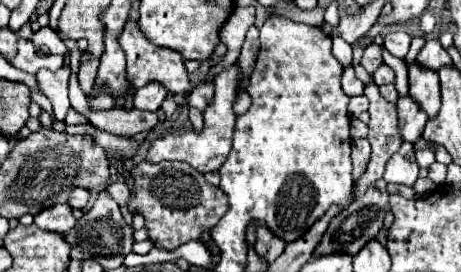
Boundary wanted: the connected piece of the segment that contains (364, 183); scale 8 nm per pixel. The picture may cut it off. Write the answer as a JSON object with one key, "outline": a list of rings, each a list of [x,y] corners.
{"outline":[[[374,81],[364,85],[364,95],[370,99],[370,107],[368,107],[368,113],[370,113],[368,141],[372,145],[372,153],[370,153],[370,161],[368,161],[366,171],[356,181],[356,199],[360,199],[374,181],[382,179],[386,161],[402,145],[398,117],[396,117],[396,105],[392,105],[392,103],[388,105],[380,97],[378,85]]]}

